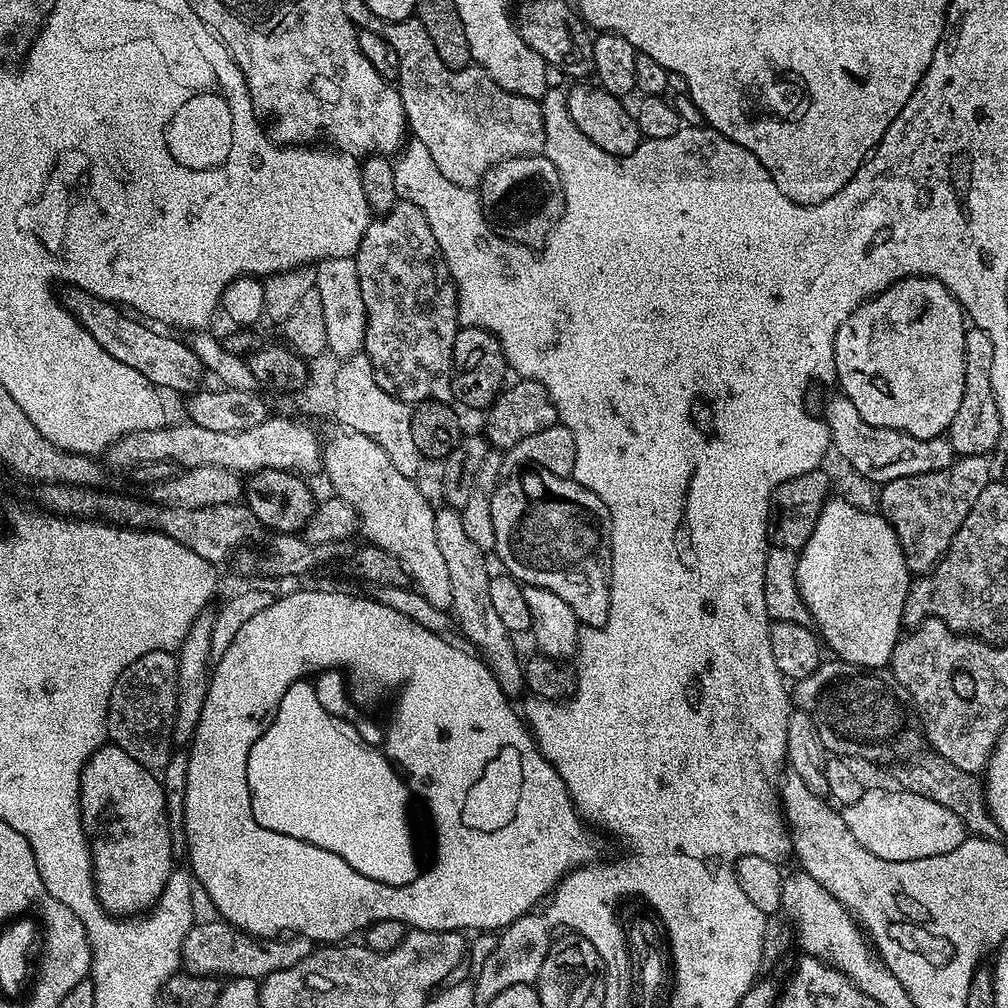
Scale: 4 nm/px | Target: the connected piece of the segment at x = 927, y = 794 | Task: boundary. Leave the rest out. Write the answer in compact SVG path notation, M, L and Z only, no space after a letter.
M932 754L929 760L913 759L911 762L900 762L895 765L896 780L905 792L922 794L922 798L930 798L938 802L938 806L946 806L946 810L954 810L958 818L962 818L965 829L973 836L981 836L984 840L1000 840L1000 827L984 801L984 786L979 775L963 772L954 766L954 762L946 762L946 758Z

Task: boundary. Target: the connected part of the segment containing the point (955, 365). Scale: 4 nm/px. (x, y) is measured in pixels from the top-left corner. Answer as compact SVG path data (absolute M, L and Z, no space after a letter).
M906 276L903 280L897 280L895 284L885 288L883 292L875 293L864 301L842 326L836 335L836 380L840 384L839 391L854 402L854 410L862 414L866 422L870 422L876 428L889 428L910 434L914 438L934 438L947 433L948 427L954 422L954 414L958 414L958 406L962 403L962 390L964 389L964 333L966 331L966 317L964 310L946 286L938 278L930 276Z

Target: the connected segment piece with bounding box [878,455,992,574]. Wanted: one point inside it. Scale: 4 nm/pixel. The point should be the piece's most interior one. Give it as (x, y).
(925, 510)

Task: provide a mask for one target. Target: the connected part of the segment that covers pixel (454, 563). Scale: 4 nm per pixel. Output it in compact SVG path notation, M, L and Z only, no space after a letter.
M447 506L436 508L434 518L434 535L438 541L438 550L442 550L442 559L446 561L446 570L450 574L450 594L452 595L451 611L454 620L460 623L464 636L470 643L476 644L475 651L479 653L485 664L496 676L497 682L509 698L516 698L521 691L525 691L524 665L522 656L516 653L512 645L513 637L502 626L494 605L490 603L490 582L492 576L488 572L486 554L466 534L462 526L459 511Z

